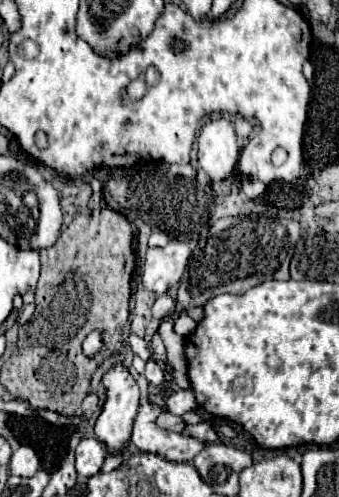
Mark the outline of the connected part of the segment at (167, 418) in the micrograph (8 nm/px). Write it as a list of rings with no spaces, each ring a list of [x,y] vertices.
[[[162,411],[162,415],[156,419],[156,423],[158,423],[160,427],[170,429],[170,431],[176,431],[176,433],[184,433],[184,429],[186,429],[186,423],[182,421],[182,417],[172,415],[172,413],[168,413],[168,411]]]

